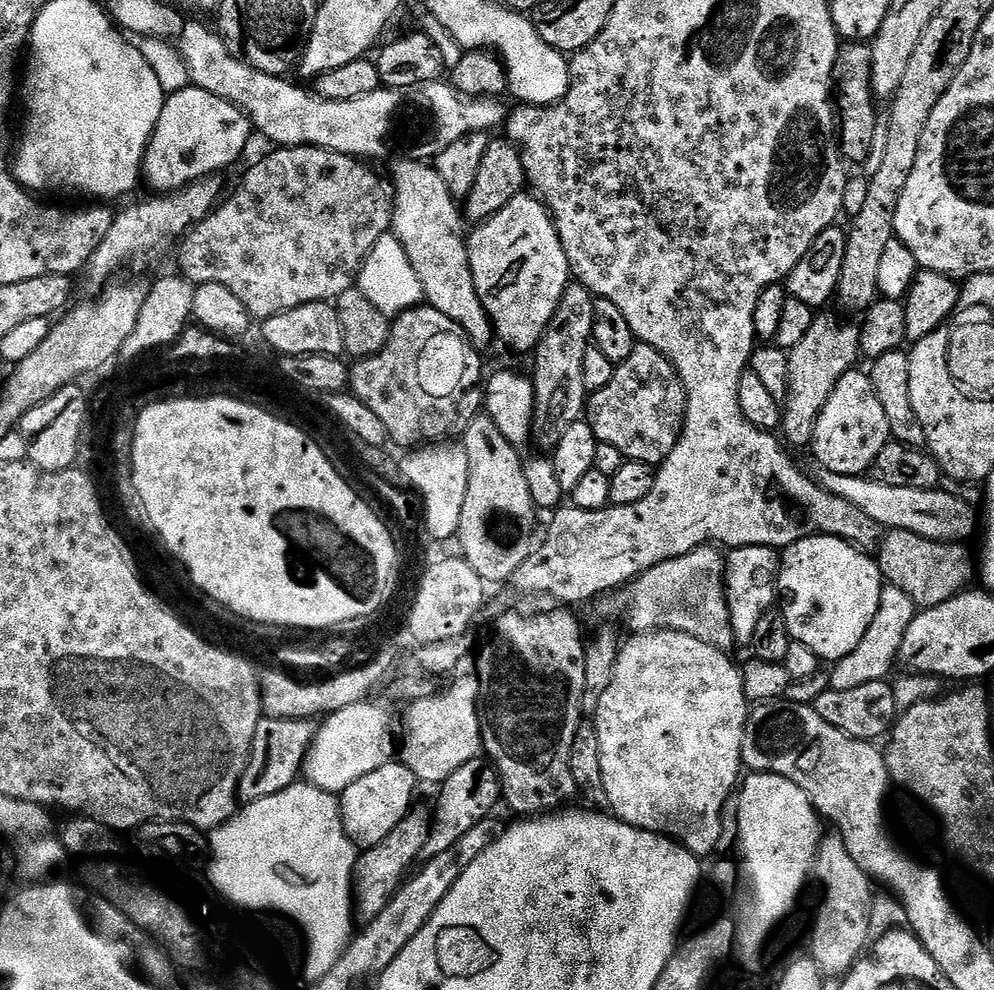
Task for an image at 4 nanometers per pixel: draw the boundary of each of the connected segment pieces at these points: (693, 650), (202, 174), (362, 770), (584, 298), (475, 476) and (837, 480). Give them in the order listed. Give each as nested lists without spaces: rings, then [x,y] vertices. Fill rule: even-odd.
[[[655,630],[641,632],[631,638],[633,640],[625,639],[623,641],[614,666],[614,678],[611,680],[610,686],[606,686],[606,694],[602,694],[602,702],[598,702],[594,713],[594,723],[598,730],[598,746],[602,746],[602,786],[606,786],[607,807],[610,809],[611,815],[622,822],[647,832],[657,832],[660,836],[669,836],[677,844],[689,848],[697,858],[705,858],[704,856],[708,856],[712,851],[720,848],[722,830],[726,823],[724,807],[728,800],[733,799],[742,780],[740,768],[745,767],[742,744],[750,702],[744,693],[743,671],[738,664],[736,668],[735,662],[728,657],[729,653],[725,649],[715,648],[713,644],[707,644],[686,632]]]
[[[185,86],[183,88],[179,88],[177,92],[171,93],[164,101],[164,109],[162,110],[162,114],[158,118],[158,122],[156,123],[156,129],[154,130],[154,134],[152,135],[152,140],[148,144],[148,149],[146,150],[146,154],[144,155],[144,166],[142,169],[143,179],[148,180],[148,184],[152,187],[151,191],[156,194],[167,194],[170,192],[179,192],[182,188],[187,188],[189,184],[192,184],[195,180],[201,180],[202,178],[206,178],[207,176],[213,174],[223,173],[223,168],[228,168],[232,163],[235,162],[236,159],[239,158],[240,155],[243,154],[244,151],[248,148],[248,139],[254,136],[254,129],[252,127],[252,119],[247,116],[239,108],[238,106],[234,106],[228,100],[223,100],[222,98],[218,98],[214,94],[210,94],[206,90],[202,90],[201,88],[195,86]]]
[[[372,703],[346,706],[346,710],[338,710],[323,717],[304,760],[302,772],[307,783],[333,794],[341,794],[352,782],[393,759],[392,716],[382,705]]]
[[[569,282],[566,286],[566,290],[562,294],[562,302],[558,302],[558,310],[554,310],[554,318],[550,318],[550,322],[546,326],[546,330],[542,334],[542,338],[536,343],[534,349],[534,357],[536,356],[536,361],[532,364],[532,372],[530,371],[530,379],[534,390],[536,391],[536,405],[534,406],[534,418],[532,419],[532,430],[530,433],[531,439],[536,439],[536,444],[540,448],[548,448],[547,450],[555,449],[556,443],[562,438],[562,434],[566,434],[568,425],[574,420],[579,420],[585,415],[586,412],[586,401],[590,395],[588,387],[586,386],[586,381],[582,379],[582,361],[586,358],[586,350],[593,343],[592,331],[594,330],[594,306],[596,305],[597,297],[593,296],[592,291],[582,283],[579,282]]]
[[[486,414],[476,416],[470,426],[462,434],[462,447],[466,450],[466,458],[470,462],[468,485],[466,486],[466,502],[462,502],[462,518],[460,519],[459,551],[463,559],[478,570],[478,574],[489,585],[499,580],[511,581],[519,568],[524,567],[528,557],[534,551],[532,539],[536,536],[536,515],[538,509],[532,500],[530,486],[524,477],[524,464],[511,444],[509,437]]]
[[[821,471],[818,482],[828,492],[848,502],[854,502],[862,514],[870,514],[874,522],[885,529],[910,530],[910,534],[918,534],[922,538],[942,540],[945,542],[968,542],[972,534],[978,530],[977,509],[967,504],[955,491],[944,492],[940,488],[911,488],[910,486],[886,486],[886,482],[878,482],[867,475],[851,476]]]

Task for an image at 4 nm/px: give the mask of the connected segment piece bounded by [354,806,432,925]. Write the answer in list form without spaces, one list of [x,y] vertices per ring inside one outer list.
[[[416,806],[382,842],[359,853],[354,873],[354,916],[361,925],[369,924],[371,920],[378,918],[378,914],[382,914],[382,910],[386,910],[386,906],[409,875],[410,869],[421,859],[424,843],[431,829],[429,809]]]

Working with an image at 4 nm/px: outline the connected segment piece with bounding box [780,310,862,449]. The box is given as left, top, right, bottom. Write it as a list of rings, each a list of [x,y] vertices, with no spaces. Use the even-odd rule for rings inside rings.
[[[824,310],[813,319],[810,330],[806,330],[802,342],[788,352],[790,362],[790,390],[782,401],[780,428],[789,445],[807,449],[814,438],[814,426],[818,426],[818,414],[822,406],[834,394],[838,378],[857,367],[856,359],[861,359],[860,330],[855,323],[835,316],[832,310]]]

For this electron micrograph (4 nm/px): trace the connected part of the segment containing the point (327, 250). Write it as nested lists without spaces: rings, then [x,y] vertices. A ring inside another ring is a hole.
[[[298,146],[297,148],[277,147],[272,151],[276,152],[270,153],[269,156],[262,157],[261,160],[258,161],[257,164],[254,165],[253,168],[245,174],[244,181],[242,181],[240,184],[240,189],[238,189],[237,192],[229,198],[229,200],[227,197],[227,199],[225,199],[223,203],[219,205],[219,207],[209,212],[208,217],[204,220],[201,220],[199,224],[195,225],[195,227],[193,227],[191,231],[189,231],[187,235],[185,235],[183,239],[179,241],[178,244],[178,248],[180,247],[180,268],[178,268],[179,275],[184,276],[187,280],[189,280],[190,283],[195,285],[221,284],[230,290],[234,290],[234,294],[238,294],[238,298],[242,298],[242,306],[246,306],[248,313],[260,322],[268,320],[274,314],[282,314],[286,310],[294,310],[298,306],[309,304],[310,302],[318,302],[319,300],[323,300],[325,302],[334,302],[342,294],[346,294],[346,290],[357,287],[360,268],[364,264],[364,259],[367,258],[367,256],[370,254],[370,250],[374,250],[374,246],[378,242],[378,238],[389,235],[390,229],[392,227],[392,196],[390,195],[390,188],[386,183],[385,177],[383,180],[383,178],[380,177],[379,174],[376,173],[370,165],[368,165],[371,163],[365,162],[363,159],[354,156],[338,154],[337,152],[328,152],[325,150],[325,148],[315,148],[314,146]]]

